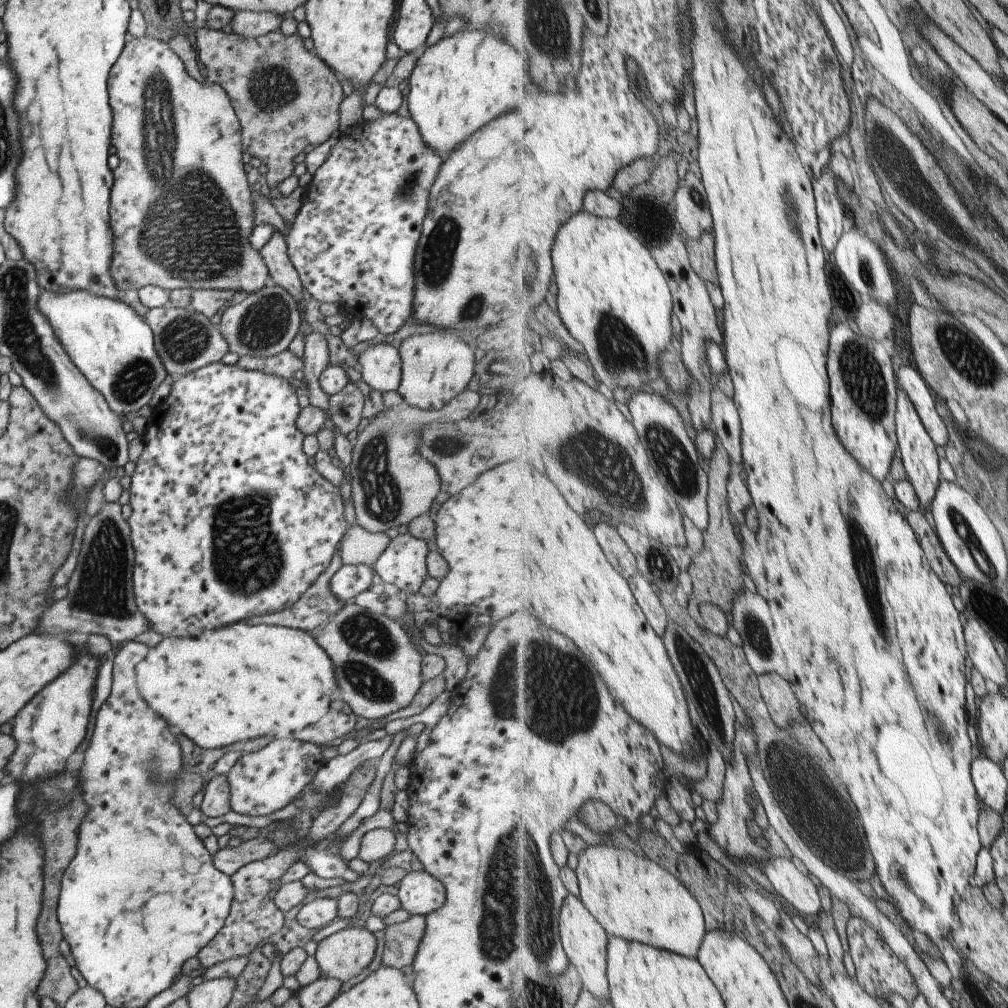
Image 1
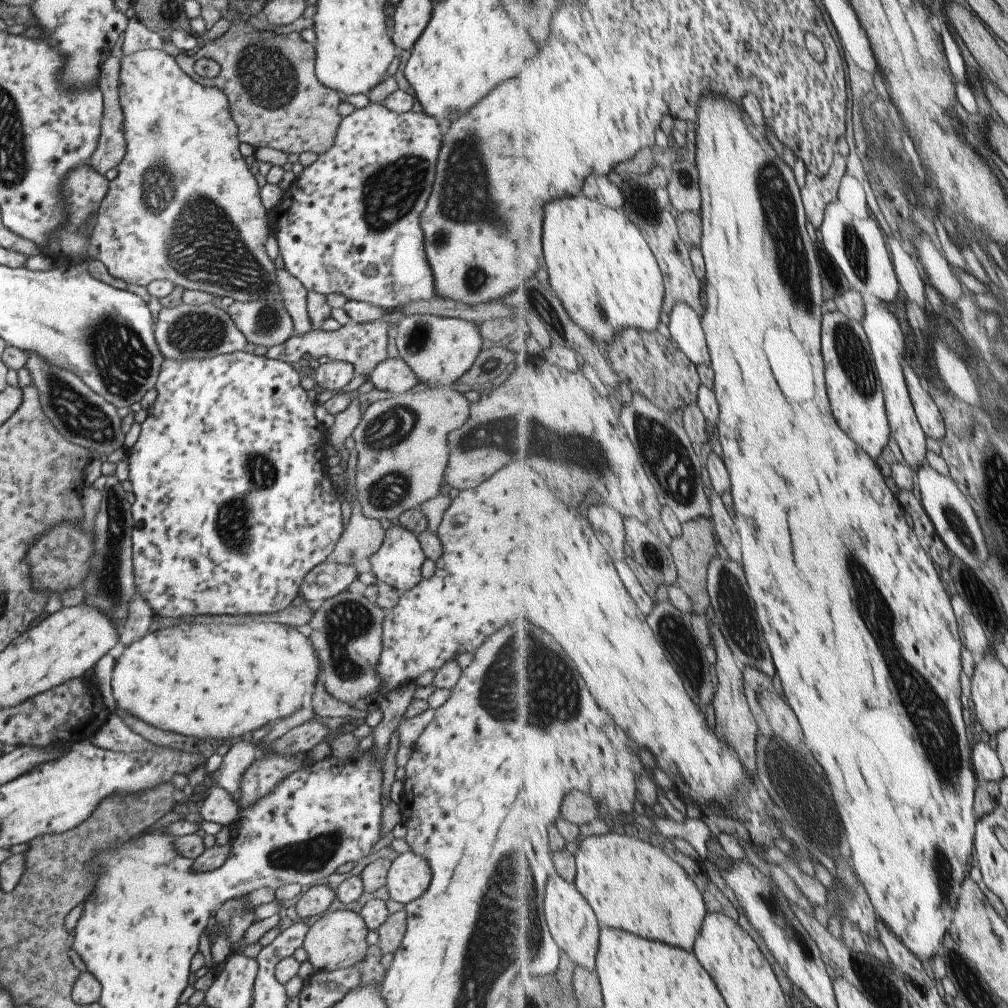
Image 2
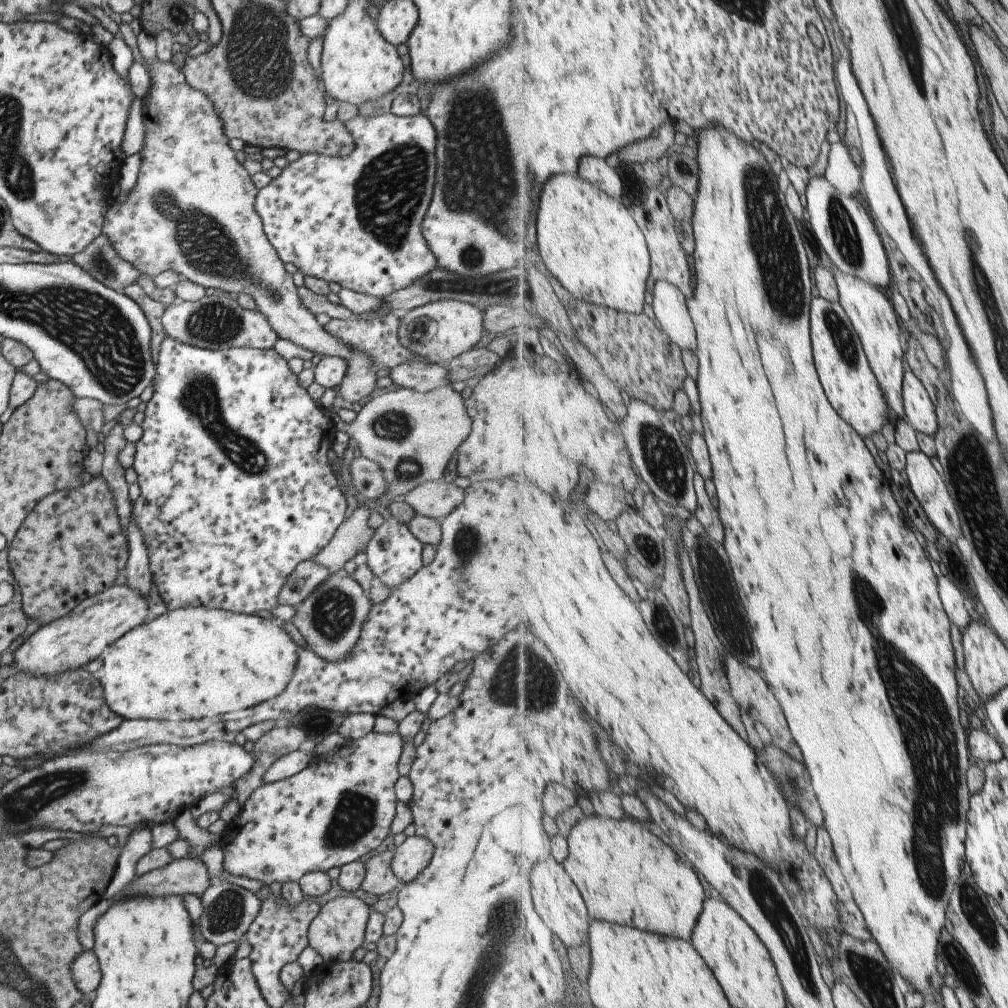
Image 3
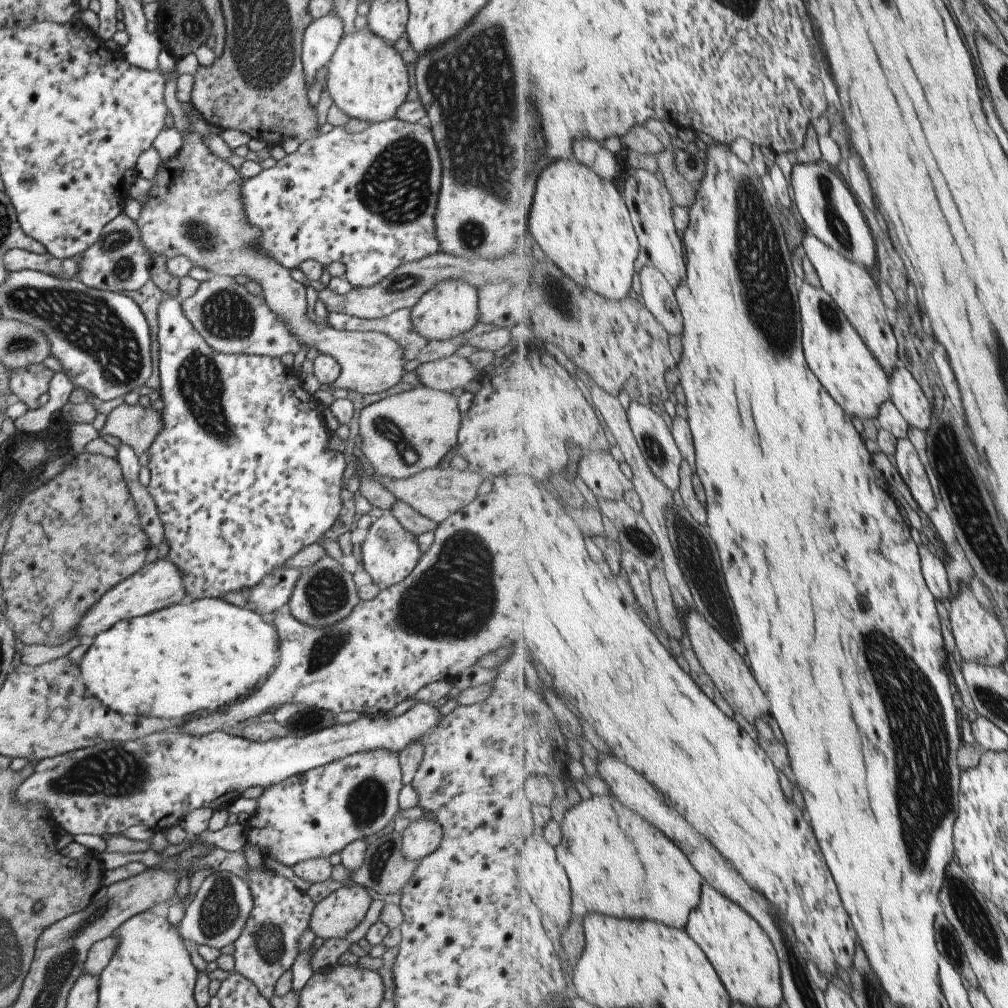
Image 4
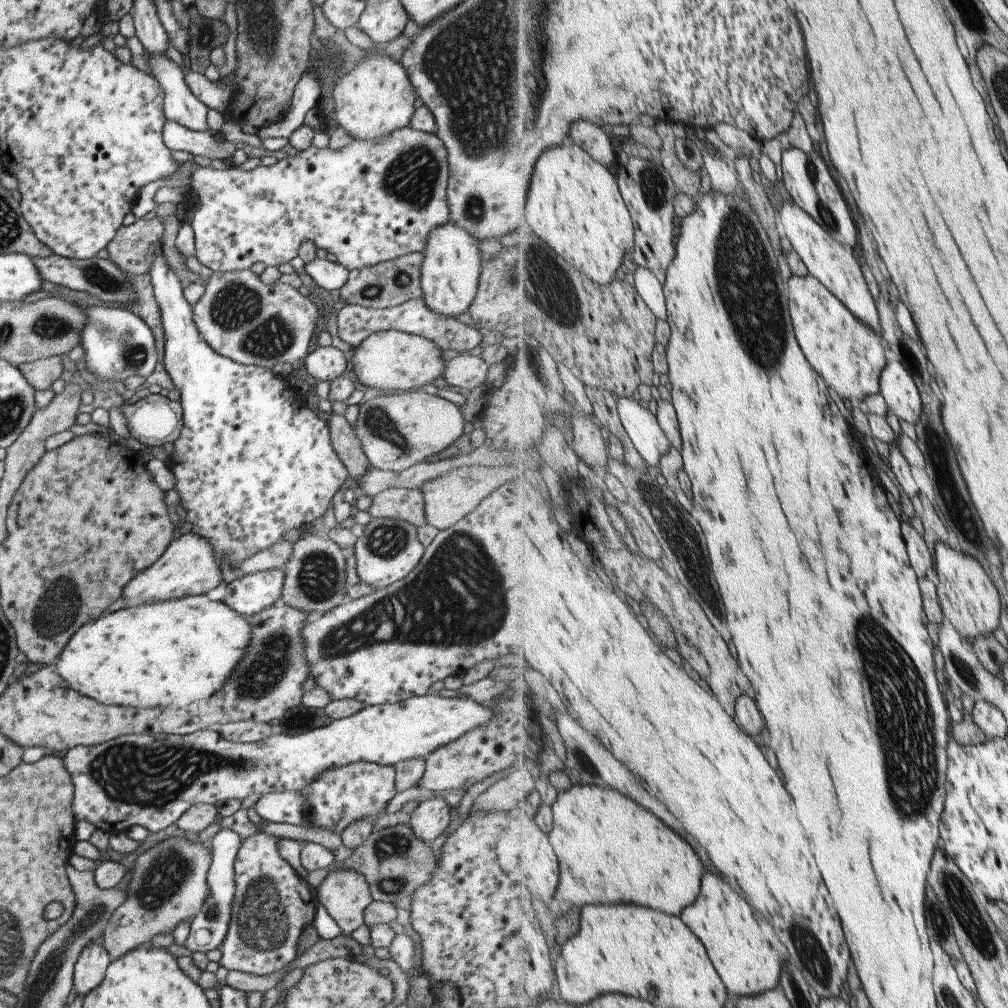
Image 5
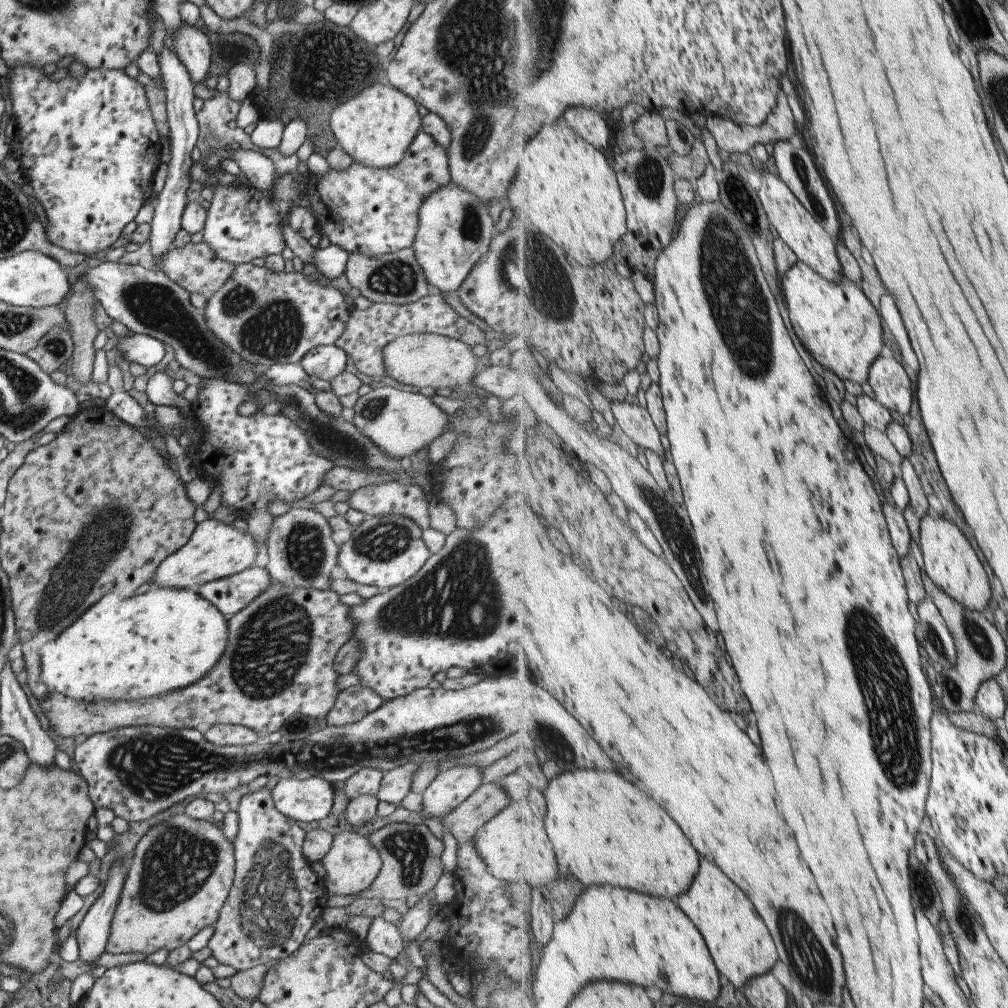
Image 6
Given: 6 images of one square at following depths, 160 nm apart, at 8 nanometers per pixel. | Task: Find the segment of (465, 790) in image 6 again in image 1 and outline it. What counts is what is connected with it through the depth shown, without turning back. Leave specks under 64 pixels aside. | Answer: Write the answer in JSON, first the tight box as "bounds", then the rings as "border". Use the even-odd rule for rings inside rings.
{"bounds":[397,871,444,915],"border":[[[411,871],[400,880],[397,898],[400,908],[410,915],[423,915],[439,910],[444,902],[441,882],[424,872]]]}

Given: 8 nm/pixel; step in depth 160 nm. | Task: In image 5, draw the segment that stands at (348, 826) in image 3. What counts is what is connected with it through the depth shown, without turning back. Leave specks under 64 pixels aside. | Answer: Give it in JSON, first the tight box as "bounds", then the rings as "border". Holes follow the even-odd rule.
{"bounds":[298,762,396,834],"border":[[[357,762],[340,767],[329,767],[321,771],[298,792],[302,796],[303,822],[315,828],[327,828],[333,834],[339,834],[351,823],[361,819],[374,821],[385,814],[386,804],[396,792],[394,787],[394,765],[380,765],[369,762]]]}

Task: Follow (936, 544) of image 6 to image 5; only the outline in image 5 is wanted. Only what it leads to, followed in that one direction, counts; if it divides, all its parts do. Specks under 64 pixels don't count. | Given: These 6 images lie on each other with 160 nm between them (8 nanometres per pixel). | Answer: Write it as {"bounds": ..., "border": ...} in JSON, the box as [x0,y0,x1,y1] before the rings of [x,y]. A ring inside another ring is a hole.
{"bounds":[935,543,1001,643],"border":[[[945,543],[936,544],[935,569],[939,576],[938,595],[947,619],[969,643],[979,637],[992,635],[1001,626],[1001,600],[995,584],[972,556]]]}

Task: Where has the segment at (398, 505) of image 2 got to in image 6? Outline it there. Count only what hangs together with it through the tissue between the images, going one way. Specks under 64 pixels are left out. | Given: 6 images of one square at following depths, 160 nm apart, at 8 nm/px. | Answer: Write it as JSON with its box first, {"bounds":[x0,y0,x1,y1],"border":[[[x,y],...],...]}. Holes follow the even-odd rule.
{"bounds":[352,387,449,461],"border":[[[393,387],[371,389],[359,396],[352,409],[353,426],[387,455],[402,461],[407,461],[408,456],[439,438],[449,418],[429,397]]]}

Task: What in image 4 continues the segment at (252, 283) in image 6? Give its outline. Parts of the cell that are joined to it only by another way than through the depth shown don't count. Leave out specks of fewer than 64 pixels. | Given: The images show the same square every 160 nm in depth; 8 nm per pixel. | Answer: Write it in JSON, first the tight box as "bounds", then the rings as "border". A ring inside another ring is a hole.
{"bounds":[179,276,300,358],"border":[[[209,276],[206,282],[199,283],[197,290],[186,299],[179,301],[180,309],[187,322],[195,329],[195,332],[218,353],[269,355],[278,358],[287,352],[294,352],[300,347],[292,337],[286,325],[274,315],[263,302],[260,296],[252,295],[245,290],[244,285],[238,285],[230,276]]]}

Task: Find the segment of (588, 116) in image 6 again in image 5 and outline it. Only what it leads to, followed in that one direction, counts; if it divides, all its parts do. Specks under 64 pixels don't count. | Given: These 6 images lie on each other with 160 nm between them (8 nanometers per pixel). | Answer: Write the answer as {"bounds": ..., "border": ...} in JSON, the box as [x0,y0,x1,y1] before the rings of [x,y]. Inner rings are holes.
{"bounds":[569,120,615,167],"border":[[[580,120],[572,124],[569,141],[584,148],[597,162],[606,167],[615,160],[615,148],[611,142],[610,132],[589,121]]]}

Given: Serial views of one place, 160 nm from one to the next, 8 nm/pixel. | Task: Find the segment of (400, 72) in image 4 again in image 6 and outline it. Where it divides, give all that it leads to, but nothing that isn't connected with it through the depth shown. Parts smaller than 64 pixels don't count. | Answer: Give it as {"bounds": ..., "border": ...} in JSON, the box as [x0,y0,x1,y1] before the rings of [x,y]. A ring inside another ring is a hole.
{"bounds":[329,81,420,168],"border":[[[381,81],[371,83],[347,102],[335,106],[329,120],[334,139],[352,160],[377,168],[390,167],[399,162],[420,128],[416,102],[389,83]]]}

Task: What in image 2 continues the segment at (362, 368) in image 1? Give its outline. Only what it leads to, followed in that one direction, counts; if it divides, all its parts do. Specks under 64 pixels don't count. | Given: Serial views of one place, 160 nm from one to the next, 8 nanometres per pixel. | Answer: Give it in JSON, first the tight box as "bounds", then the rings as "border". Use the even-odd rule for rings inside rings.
{"bounds":[367,356,418,394],"border":[[[399,356],[380,360],[367,377],[375,388],[393,394],[407,392],[418,382],[411,369]]]}

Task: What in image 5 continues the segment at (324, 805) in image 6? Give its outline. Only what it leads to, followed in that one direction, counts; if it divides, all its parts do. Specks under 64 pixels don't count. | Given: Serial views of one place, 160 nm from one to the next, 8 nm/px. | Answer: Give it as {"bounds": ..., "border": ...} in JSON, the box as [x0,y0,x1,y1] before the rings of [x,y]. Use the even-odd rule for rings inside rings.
{"bounds":[254,791,303,824],"border":[[[275,791],[260,794],[254,803],[261,822],[299,824],[303,820],[302,796],[295,791]]]}

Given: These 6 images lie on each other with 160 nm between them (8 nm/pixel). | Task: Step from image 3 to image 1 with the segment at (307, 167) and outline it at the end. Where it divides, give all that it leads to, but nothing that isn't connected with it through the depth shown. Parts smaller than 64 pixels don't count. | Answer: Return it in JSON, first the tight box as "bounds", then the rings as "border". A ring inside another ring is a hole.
{"bounds":[284,113,442,334],"border":[[[382,113],[379,118],[375,118],[371,122],[362,121],[354,127],[340,132],[340,137],[331,147],[330,153],[315,169],[311,181],[305,186],[301,208],[299,208],[295,220],[291,222],[287,237],[284,238],[287,258],[293,265],[295,272],[298,274],[299,282],[302,288],[305,288],[307,294],[310,294],[319,303],[329,302],[331,304],[333,302],[333,304],[338,304],[352,319],[367,318],[381,334],[393,334],[406,322],[410,323],[413,318],[411,316],[411,306],[413,306],[413,286],[415,286],[413,258],[415,258],[415,248],[417,248],[417,242],[419,242],[419,235],[421,234],[421,223],[425,218],[425,214],[427,214],[429,190],[435,176],[437,176],[437,172],[439,172],[442,159],[439,154],[434,154],[431,148],[427,148],[423,144],[417,124],[411,118],[403,118],[395,113]]]}

